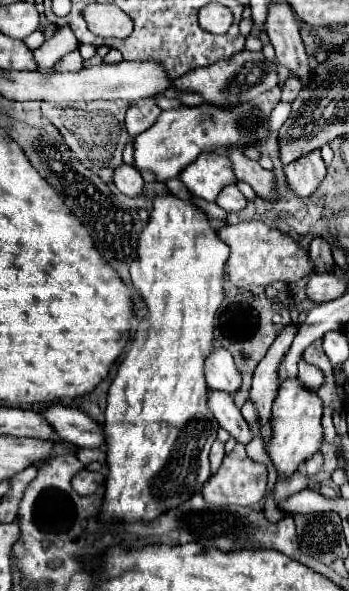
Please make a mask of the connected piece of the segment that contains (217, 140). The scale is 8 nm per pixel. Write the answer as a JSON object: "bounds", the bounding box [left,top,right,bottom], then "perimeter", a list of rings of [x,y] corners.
{"bounds":[132,86,280,182],"perimeter":[[[280,86],[266,90],[256,100],[240,108],[234,108],[232,112],[224,112],[208,104],[198,108],[182,106],[176,110],[166,110],[152,128],[132,138],[134,168],[138,168],[140,172],[148,170],[156,176],[158,182],[166,182],[170,178],[176,178],[182,172],[182,168],[186,168],[192,160],[196,160],[196,154],[204,150],[222,150],[230,148],[232,144],[254,144],[256,140],[266,140],[268,114],[278,102],[280,102]]]}

